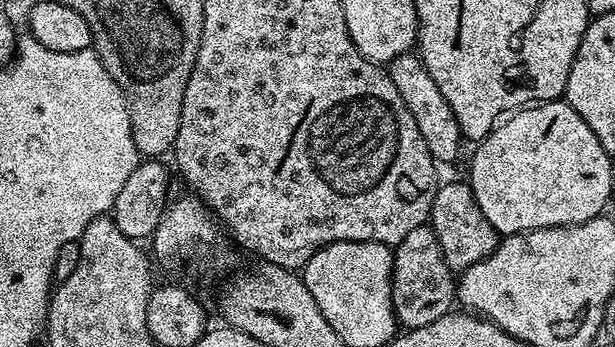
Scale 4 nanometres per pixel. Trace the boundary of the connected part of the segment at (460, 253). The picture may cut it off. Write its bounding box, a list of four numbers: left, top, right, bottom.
[428,180,499,274]

